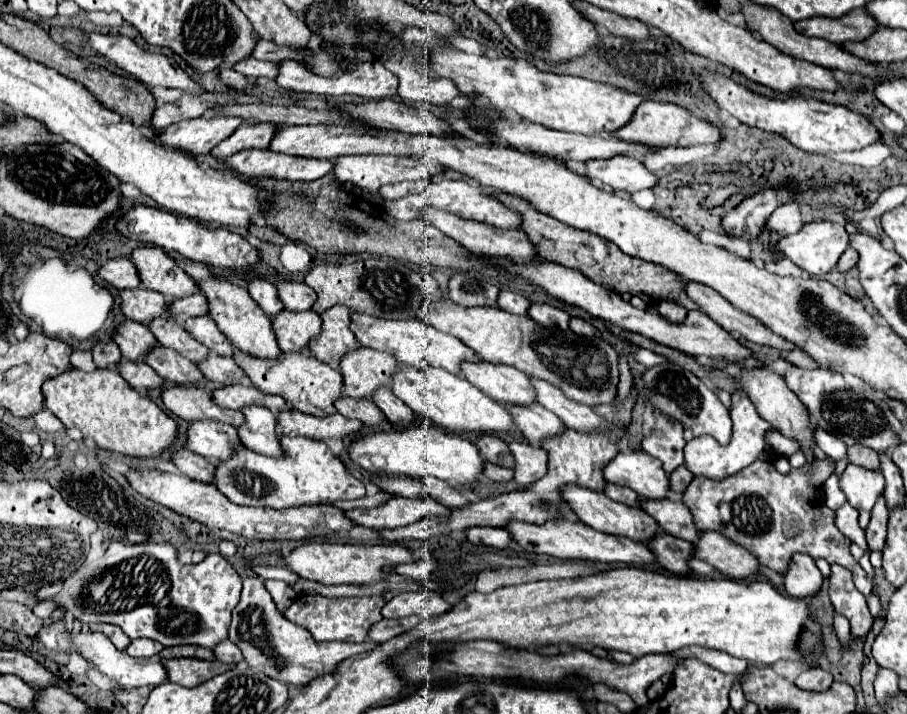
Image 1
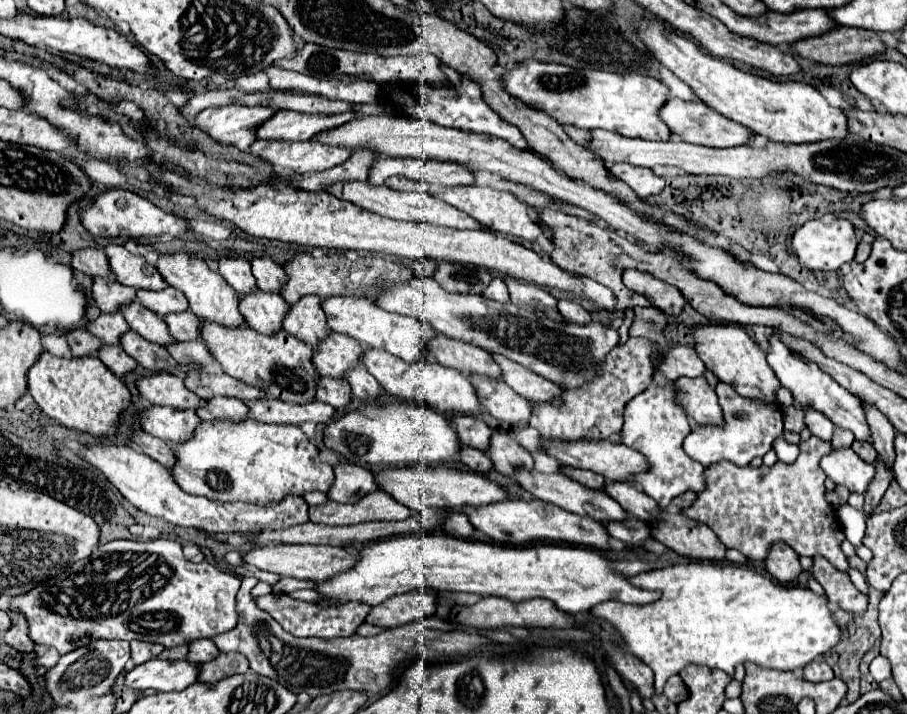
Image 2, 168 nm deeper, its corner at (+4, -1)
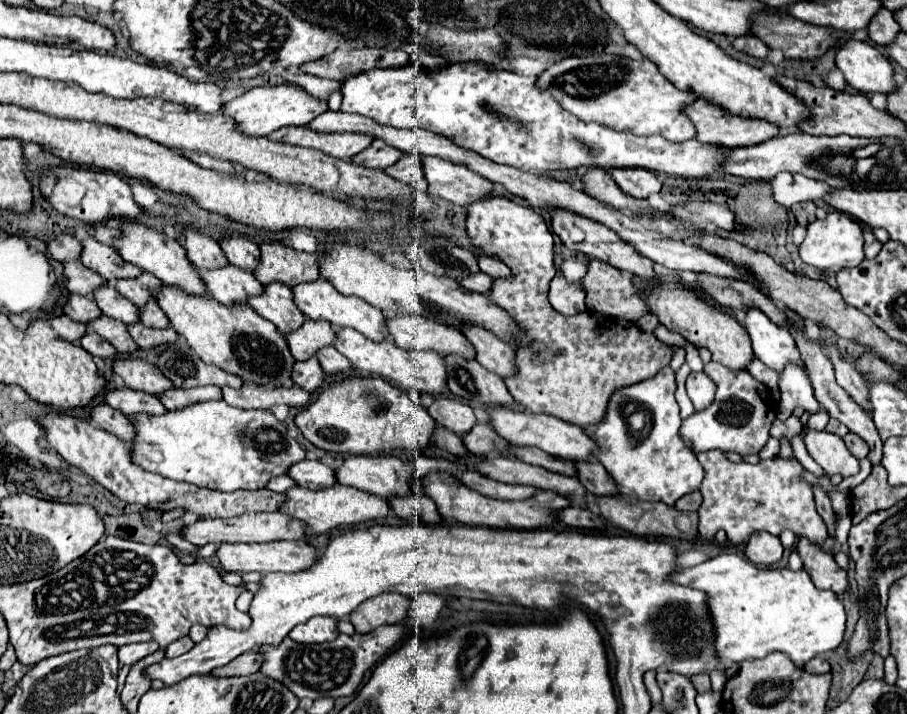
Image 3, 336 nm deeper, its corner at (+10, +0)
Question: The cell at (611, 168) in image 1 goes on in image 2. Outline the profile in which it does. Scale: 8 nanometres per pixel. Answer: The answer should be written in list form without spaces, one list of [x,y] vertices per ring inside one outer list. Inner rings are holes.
[[[615,163],[611,167],[611,173],[617,179],[625,181],[641,199],[657,195],[665,187],[665,179],[657,177],[651,169],[645,169],[645,167],[635,167],[629,163]]]

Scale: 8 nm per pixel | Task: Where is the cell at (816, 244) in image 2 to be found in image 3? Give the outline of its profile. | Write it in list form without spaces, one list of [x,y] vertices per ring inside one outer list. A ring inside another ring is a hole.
[[[831,212],[825,220],[813,220],[807,226],[807,236],[799,246],[799,256],[805,264],[819,270],[835,270],[857,266],[863,260],[863,232],[857,220],[849,218],[843,212]]]

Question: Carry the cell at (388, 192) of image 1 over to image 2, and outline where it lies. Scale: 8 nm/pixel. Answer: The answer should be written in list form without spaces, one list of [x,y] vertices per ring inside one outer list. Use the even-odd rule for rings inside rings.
[[[389,177],[385,183],[393,189],[401,189],[401,191],[429,191],[427,183],[411,181],[411,179],[405,179],[405,177]]]

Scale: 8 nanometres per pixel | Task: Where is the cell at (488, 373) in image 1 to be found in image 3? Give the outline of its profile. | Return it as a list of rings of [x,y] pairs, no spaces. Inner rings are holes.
[[[389,316],[391,338],[405,350],[433,350],[441,356],[457,354],[467,360],[475,358],[475,348],[463,332],[425,320],[423,316]]]

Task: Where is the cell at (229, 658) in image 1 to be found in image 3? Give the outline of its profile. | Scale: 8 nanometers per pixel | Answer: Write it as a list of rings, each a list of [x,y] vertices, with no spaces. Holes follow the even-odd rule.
[[[185,636],[185,638],[177,640],[177,642],[173,642],[173,644],[169,646],[169,650],[165,650],[165,652],[167,652],[167,658],[177,658],[177,656],[189,652],[193,646],[195,646],[195,642],[193,642],[189,636]]]

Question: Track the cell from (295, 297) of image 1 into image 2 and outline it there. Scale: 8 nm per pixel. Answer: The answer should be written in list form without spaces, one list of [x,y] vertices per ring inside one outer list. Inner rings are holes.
[[[253,257],[251,259],[251,273],[257,281],[257,287],[263,291],[279,293],[279,289],[287,281],[283,267],[269,257]]]

